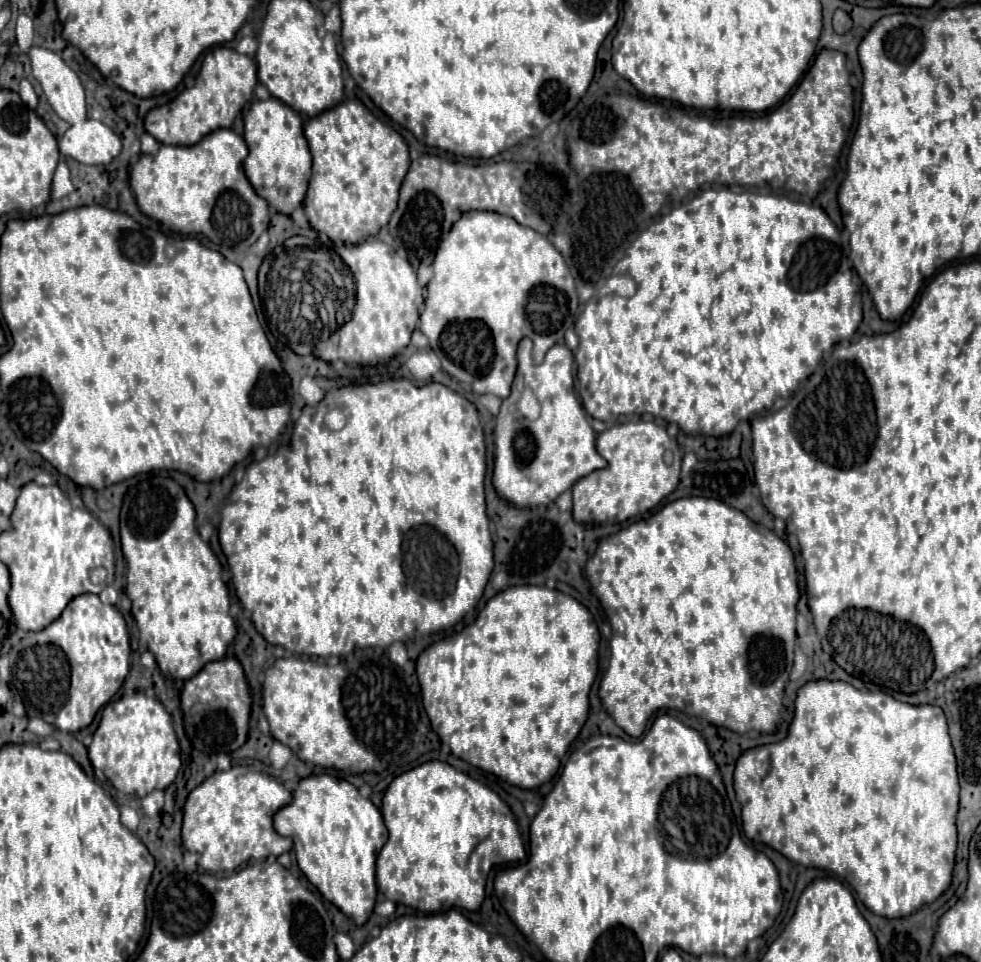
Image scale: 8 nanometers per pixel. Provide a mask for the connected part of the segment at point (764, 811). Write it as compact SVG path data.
M827 679L809 681L797 691L795 719L789 727L787 739L745 751L737 761L733 783L735 783L737 799L743 805L743 833L747 835L747 839L751 839L753 843L769 845L787 859L801 863L805 867L815 867L835 873L837 877L845 879L851 885L851 889L855 889L861 903L879 917L887 917L887 919L907 917L919 911L923 905L929 905L935 899L939 899L953 881L955 851L957 851L959 777L957 777L957 761L955 761L953 745L945 723L945 713L941 707L907 705L893 699L887 693L859 691L843 681L827 681Z

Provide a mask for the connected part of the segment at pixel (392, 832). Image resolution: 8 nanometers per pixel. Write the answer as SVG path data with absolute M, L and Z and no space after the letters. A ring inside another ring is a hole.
M441 761L425 763L393 779L383 797L383 819L389 829L389 841L377 855L377 887L397 903L397 899L423 913L439 913L445 909L477 911L485 899L489 871L495 865L525 861L525 845L517 829L517 821L507 807L483 783L455 771Z

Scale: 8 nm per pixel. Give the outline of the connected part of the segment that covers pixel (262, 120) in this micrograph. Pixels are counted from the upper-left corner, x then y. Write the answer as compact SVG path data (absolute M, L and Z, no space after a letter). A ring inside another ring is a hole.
M275 97L267 101L255 101L245 113L243 137L249 147L245 175L249 177L257 195L263 197L277 213L291 215L297 207L301 207L301 201L305 201L305 189L309 189L311 157L303 133L303 119L297 111Z

